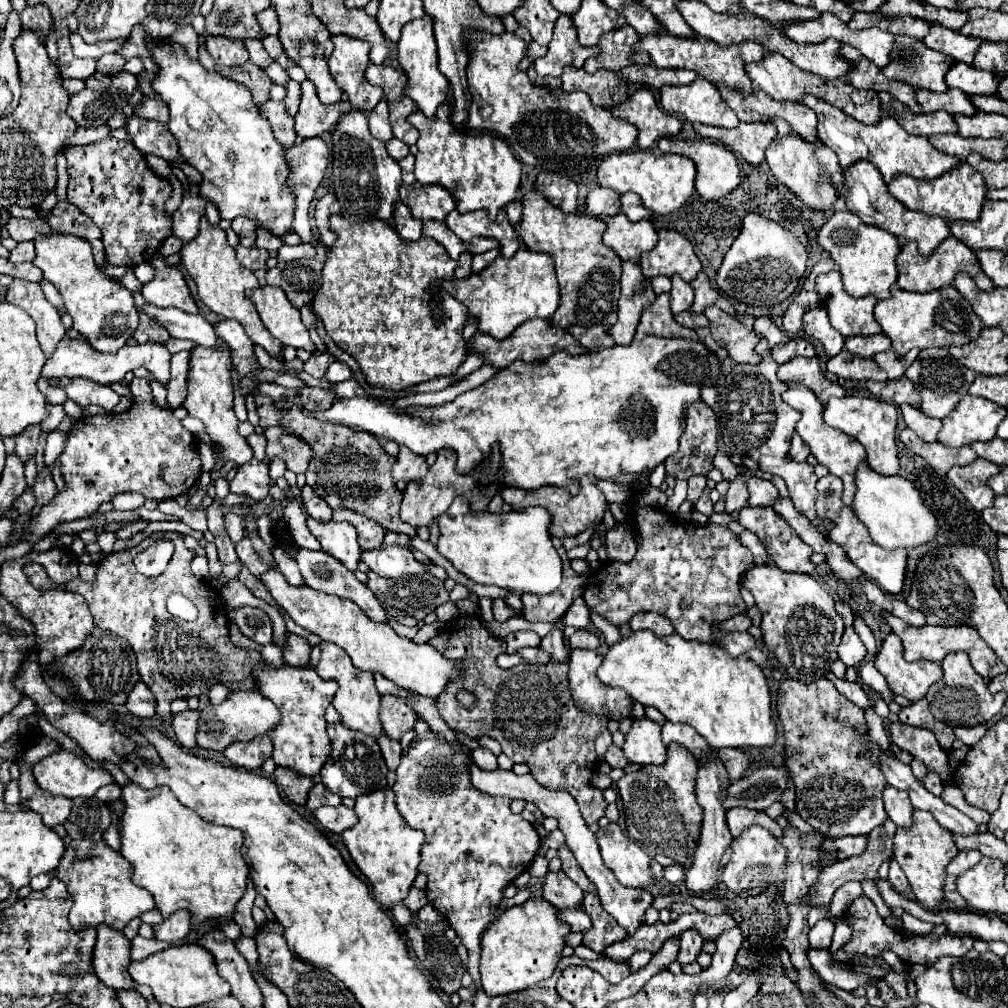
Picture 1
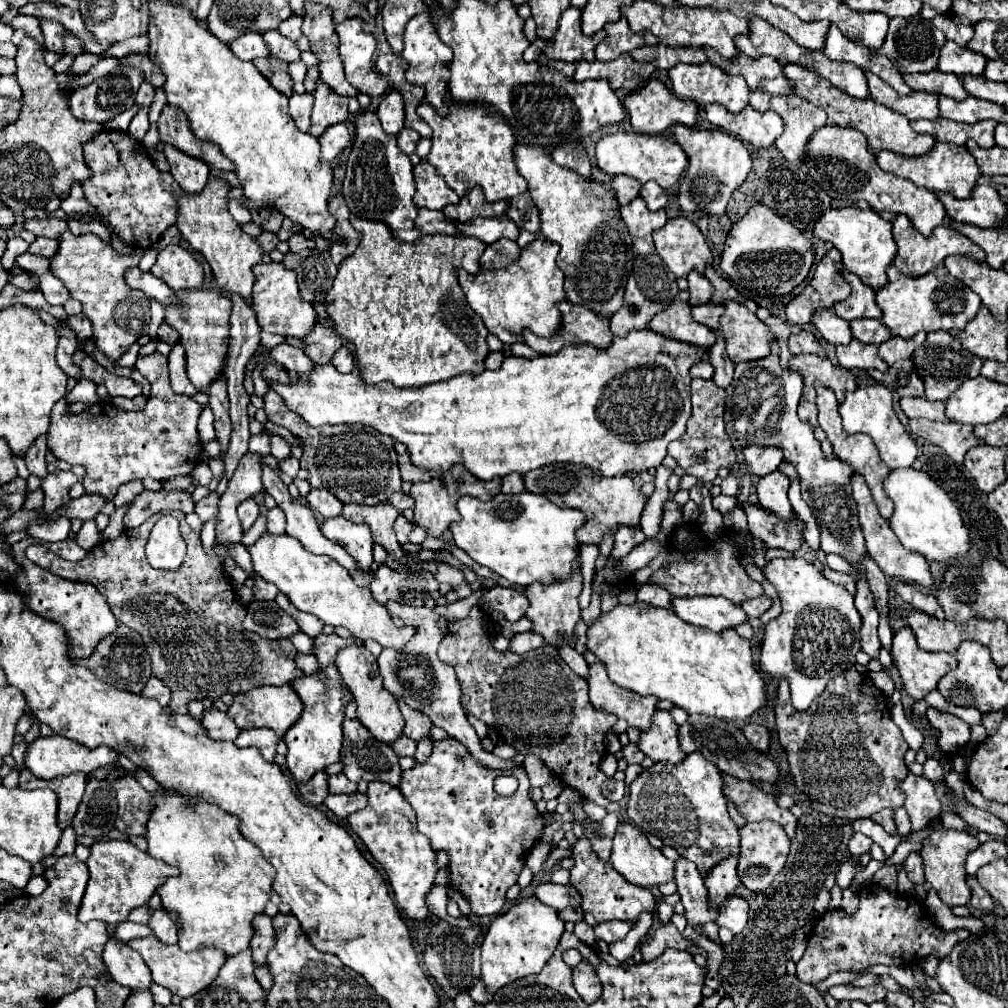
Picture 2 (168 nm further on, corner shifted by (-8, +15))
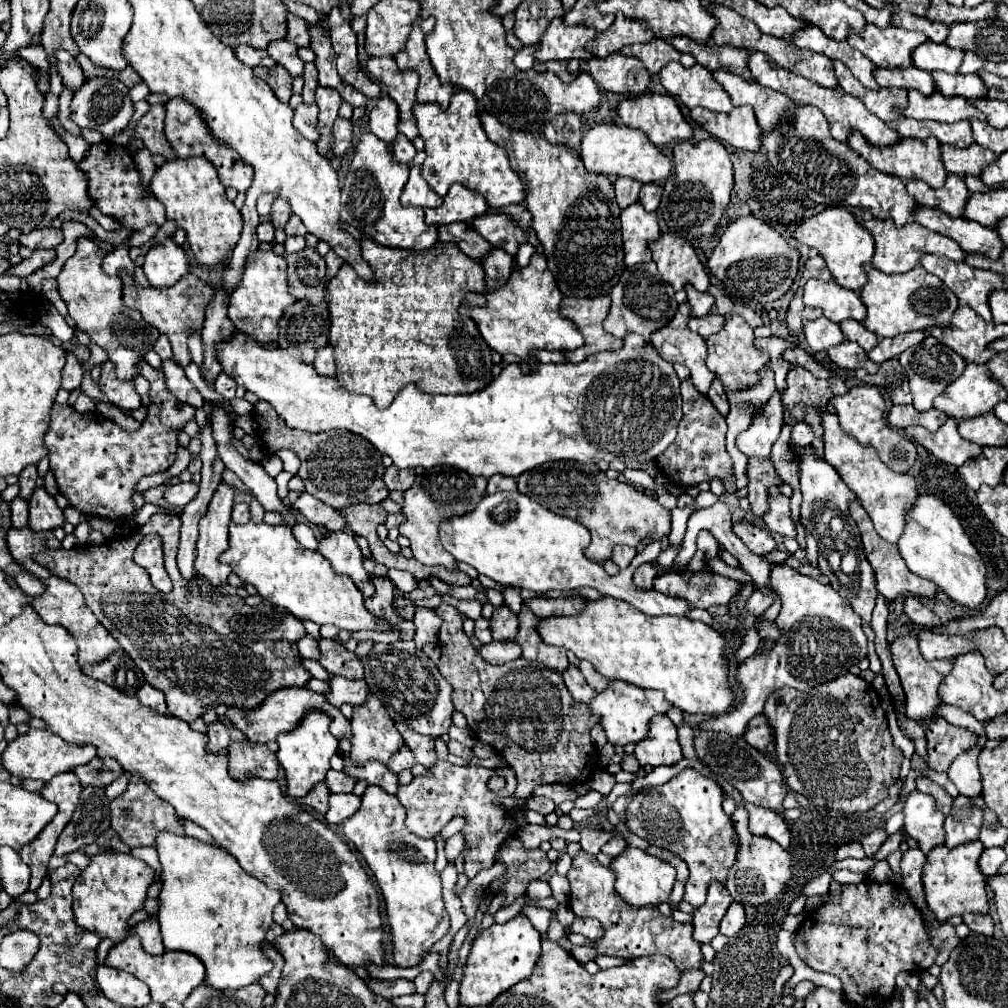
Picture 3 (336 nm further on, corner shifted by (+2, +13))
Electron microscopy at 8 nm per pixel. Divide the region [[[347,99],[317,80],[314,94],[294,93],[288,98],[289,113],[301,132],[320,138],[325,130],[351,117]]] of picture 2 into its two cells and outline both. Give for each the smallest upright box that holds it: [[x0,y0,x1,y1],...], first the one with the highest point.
[[310,80,348,138],[288,93,314,133]]

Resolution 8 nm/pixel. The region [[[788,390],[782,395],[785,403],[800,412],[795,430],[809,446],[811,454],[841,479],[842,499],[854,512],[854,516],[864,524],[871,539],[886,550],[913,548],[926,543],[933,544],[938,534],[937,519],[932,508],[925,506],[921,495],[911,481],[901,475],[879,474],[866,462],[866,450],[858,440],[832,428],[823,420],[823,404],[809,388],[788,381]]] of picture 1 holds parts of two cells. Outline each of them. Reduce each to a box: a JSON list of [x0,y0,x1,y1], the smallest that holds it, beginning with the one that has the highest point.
[[782,381,866,507],[850,461,938,550]]

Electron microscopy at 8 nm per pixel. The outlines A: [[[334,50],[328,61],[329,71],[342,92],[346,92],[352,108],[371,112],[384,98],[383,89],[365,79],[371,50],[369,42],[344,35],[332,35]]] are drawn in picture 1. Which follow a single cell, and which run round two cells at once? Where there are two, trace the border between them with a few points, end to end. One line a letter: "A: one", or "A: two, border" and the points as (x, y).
A: one

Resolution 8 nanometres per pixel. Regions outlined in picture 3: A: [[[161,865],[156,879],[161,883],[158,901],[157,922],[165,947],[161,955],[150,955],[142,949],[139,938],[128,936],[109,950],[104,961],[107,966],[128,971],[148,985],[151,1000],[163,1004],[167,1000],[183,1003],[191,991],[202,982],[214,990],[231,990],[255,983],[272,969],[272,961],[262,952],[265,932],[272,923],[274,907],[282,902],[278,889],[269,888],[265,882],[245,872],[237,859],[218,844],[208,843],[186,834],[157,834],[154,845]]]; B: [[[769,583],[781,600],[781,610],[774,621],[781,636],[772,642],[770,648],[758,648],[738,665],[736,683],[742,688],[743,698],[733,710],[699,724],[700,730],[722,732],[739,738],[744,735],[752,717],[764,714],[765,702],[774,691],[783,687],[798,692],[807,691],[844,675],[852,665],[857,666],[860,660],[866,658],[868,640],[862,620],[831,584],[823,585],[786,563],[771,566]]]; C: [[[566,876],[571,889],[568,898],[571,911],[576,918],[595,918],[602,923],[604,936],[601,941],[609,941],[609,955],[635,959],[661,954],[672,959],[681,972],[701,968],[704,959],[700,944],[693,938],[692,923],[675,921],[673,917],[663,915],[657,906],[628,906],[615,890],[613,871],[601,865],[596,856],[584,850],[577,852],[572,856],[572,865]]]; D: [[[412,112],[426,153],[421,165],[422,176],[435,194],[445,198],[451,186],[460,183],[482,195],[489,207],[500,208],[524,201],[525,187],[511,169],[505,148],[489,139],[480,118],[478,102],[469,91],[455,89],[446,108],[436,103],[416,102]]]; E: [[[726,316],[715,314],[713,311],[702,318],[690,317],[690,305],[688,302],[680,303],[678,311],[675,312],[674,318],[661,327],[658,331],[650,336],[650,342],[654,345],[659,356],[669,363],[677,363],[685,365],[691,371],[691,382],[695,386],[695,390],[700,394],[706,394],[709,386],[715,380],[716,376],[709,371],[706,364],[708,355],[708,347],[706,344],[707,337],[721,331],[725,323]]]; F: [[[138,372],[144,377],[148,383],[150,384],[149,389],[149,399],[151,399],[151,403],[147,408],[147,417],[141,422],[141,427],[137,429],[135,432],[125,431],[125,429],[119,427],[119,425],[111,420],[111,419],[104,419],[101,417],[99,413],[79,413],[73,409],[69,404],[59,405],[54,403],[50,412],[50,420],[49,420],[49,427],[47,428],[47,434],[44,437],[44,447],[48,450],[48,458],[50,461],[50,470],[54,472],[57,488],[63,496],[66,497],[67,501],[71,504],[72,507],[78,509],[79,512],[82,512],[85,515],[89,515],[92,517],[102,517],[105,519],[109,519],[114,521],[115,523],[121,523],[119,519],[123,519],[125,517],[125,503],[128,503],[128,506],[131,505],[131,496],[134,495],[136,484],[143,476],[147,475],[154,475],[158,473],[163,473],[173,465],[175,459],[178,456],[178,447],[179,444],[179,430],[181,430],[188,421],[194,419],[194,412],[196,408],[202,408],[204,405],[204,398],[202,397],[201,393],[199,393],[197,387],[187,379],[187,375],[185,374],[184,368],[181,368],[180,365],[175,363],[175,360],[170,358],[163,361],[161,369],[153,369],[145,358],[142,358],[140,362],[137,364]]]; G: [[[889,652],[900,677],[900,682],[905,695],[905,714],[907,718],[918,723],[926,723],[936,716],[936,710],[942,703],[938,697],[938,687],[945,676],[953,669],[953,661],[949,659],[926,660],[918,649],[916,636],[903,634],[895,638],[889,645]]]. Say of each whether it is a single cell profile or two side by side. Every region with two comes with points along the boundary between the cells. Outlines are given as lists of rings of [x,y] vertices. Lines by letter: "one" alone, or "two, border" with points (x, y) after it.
A: two, border (165, 950), (183, 950), (196, 955), (204, 967), (205, 981)
B: one
C: one
D: one
E: two, border (690, 317), (687, 320), (688, 327), (705, 339)
F: two, border (160, 369), (166, 388), (177, 398), (195, 408)
G: one

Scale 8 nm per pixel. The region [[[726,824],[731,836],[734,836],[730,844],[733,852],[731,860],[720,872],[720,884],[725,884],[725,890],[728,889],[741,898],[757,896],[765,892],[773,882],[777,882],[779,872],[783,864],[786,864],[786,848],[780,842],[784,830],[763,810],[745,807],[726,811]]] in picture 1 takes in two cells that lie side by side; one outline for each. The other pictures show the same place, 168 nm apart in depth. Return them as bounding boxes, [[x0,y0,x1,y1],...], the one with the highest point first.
[[726,807,783,839],[720,825,786,898]]

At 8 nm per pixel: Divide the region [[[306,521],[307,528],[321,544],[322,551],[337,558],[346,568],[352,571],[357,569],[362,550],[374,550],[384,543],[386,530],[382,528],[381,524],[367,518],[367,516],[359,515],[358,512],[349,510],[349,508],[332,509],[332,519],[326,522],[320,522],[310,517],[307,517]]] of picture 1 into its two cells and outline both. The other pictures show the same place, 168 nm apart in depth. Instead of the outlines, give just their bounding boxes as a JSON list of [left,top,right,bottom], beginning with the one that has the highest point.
[[332,508,386,550],[307,517,362,571]]

